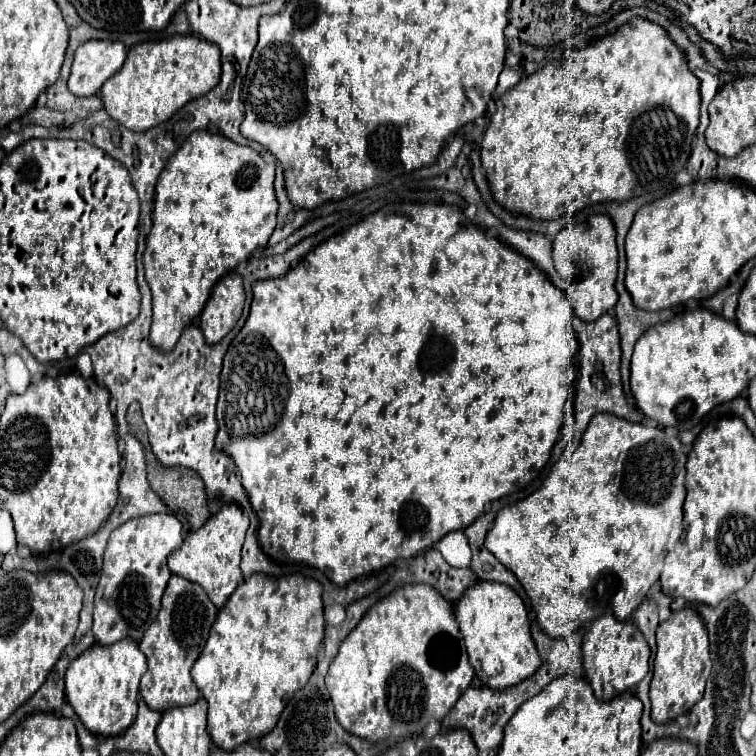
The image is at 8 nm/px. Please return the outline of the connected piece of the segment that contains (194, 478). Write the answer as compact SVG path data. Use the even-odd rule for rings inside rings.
M152 450L146 452L146 466L152 490L172 512L184 514L192 530L198 530L210 516L202 478L190 468L162 466Z

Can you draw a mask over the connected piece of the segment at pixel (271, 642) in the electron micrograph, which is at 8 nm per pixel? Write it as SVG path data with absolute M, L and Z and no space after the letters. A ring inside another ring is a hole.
M252 574L232 592L210 628L200 658L192 666L192 680L208 702L208 734L218 748L234 750L246 740L268 734L276 726L286 702L308 682L316 666L316 650L324 640L324 626L322 584L302 574L280 578Z

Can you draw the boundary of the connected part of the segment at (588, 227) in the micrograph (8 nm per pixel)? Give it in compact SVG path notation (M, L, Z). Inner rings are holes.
M590 216L582 224L562 228L562 232L556 236L552 244L552 258L560 278L568 284L566 296L580 320L592 322L610 308L614 308L614 304L618 302L618 294L614 290L618 274L618 250L616 228L608 216Z

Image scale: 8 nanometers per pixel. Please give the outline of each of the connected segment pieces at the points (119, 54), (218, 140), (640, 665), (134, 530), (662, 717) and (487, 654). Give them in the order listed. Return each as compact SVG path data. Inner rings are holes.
M112 40L84 42L72 62L68 78L68 90L76 96L94 96L100 86L122 68L126 58L126 46Z
M200 130L188 136L184 146L168 160L158 178L152 232L144 250L144 272L154 306L150 330L150 342L154 348L166 352L174 348L184 326L188 326L202 312L218 278L248 260L256 248L268 244L268 238L276 228L276 214L278 200L274 194L274 162L264 160L260 152L240 146L222 134Z
M612 614L596 618L582 640L582 662L585 678L590 680L598 700L610 700L618 692L634 688L650 670L650 648L632 620L618 620Z
M150 514L124 522L108 540L104 566L94 602L92 632L98 644L114 644L122 638L140 640L160 610L160 598L170 578L166 558L182 544L182 522L174 514Z
M682 608L674 610L670 618L658 626L656 644L658 652L654 658L654 676L650 682L652 720L670 722L680 714L686 714L704 694L704 684L712 668L708 652L708 632L696 610Z
M476 582L466 588L462 598L454 604L456 622L466 642L470 662L482 684L490 688L508 688L530 678L538 666L540 656L530 636L528 614L522 598L506 584Z

